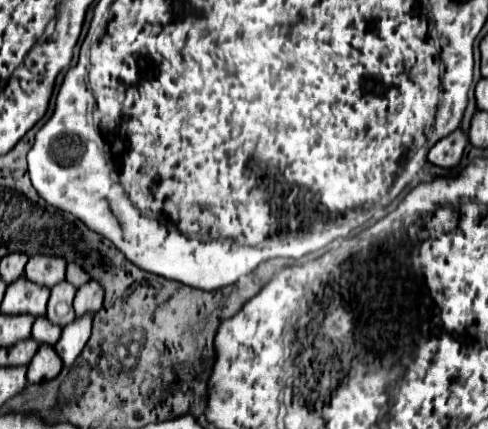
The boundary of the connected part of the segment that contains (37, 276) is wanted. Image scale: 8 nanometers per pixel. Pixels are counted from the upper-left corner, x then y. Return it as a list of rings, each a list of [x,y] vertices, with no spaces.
[[[34,255],[26,263],[26,279],[36,285],[44,287],[58,285],[60,281],[64,281],[64,273],[66,273],[66,261],[60,257]]]

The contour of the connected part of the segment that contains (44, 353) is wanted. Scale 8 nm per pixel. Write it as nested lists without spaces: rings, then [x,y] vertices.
[[[40,345],[38,353],[28,365],[28,383],[36,385],[40,381],[52,381],[52,377],[58,377],[60,371],[62,371],[62,361],[56,355],[54,347]]]

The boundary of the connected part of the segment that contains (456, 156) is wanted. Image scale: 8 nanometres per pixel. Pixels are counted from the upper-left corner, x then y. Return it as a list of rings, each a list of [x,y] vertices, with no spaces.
[[[458,129],[450,133],[448,137],[440,139],[428,153],[428,161],[442,167],[442,169],[452,169],[460,163],[464,147],[468,143],[468,137]]]

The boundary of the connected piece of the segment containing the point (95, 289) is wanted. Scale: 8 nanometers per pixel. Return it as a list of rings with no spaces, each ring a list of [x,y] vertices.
[[[88,281],[88,285],[82,285],[74,297],[76,317],[82,317],[84,313],[96,315],[96,311],[100,311],[102,307],[102,297],[104,297],[102,287],[96,281]]]

